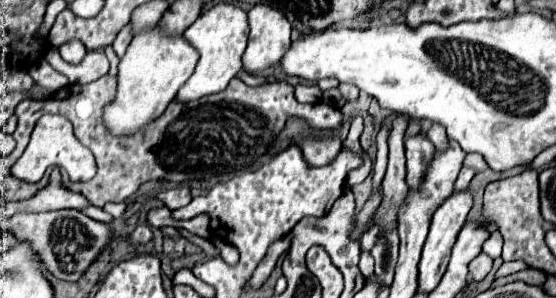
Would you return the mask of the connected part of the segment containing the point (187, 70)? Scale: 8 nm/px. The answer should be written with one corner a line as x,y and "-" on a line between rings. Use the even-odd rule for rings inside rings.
161,25
139,31
119,61
117,97
111,105
105,107
105,127
111,133
129,135
135,133
141,125
157,119
167,109
179,87
191,77
197,59
197,49
193,49
193,45
189,45
183,35
167,35

